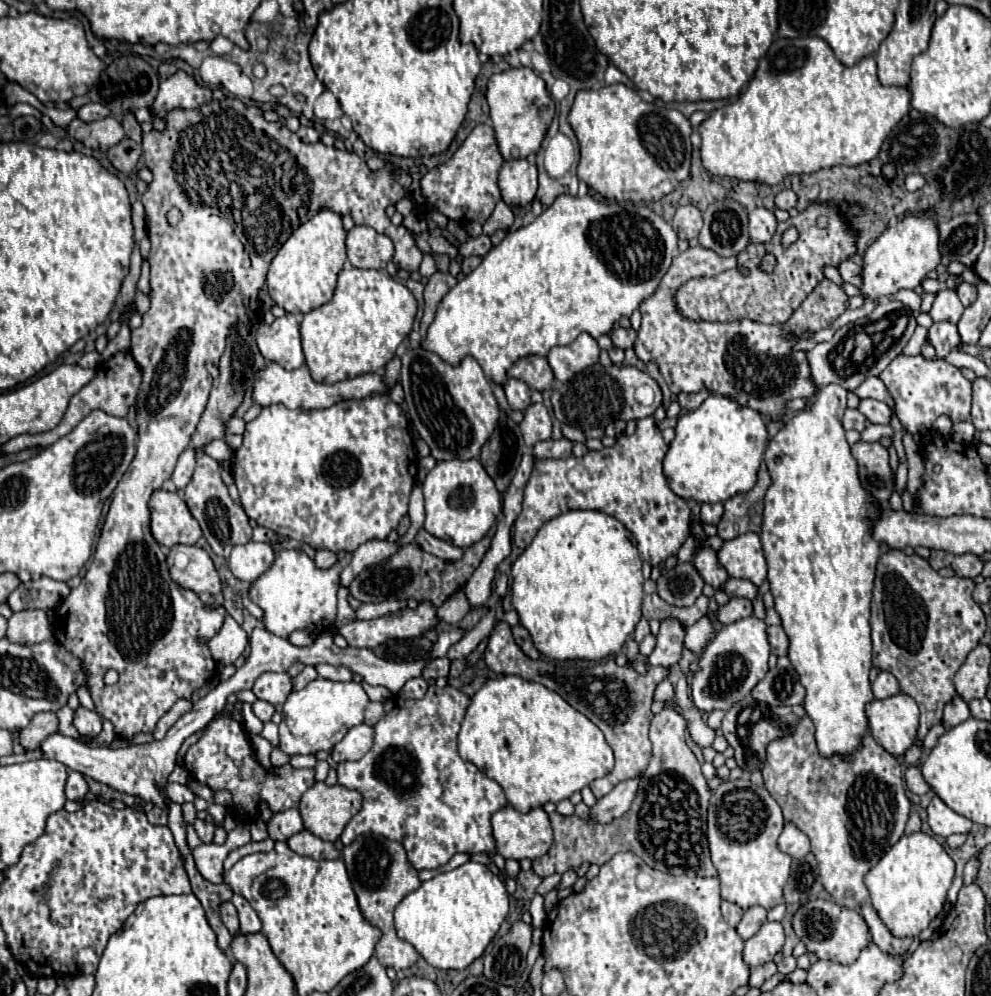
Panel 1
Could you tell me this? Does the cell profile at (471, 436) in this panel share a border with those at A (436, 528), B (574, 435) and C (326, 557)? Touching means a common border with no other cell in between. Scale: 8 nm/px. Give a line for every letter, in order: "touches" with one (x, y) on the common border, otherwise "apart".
A: touches (457, 458)
B: apart
C: apart

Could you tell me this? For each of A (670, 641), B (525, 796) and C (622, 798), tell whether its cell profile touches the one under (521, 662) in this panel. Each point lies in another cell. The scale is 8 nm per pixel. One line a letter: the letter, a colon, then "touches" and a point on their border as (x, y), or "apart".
A: touches (659, 665)
B: touches (578, 711)
C: touches (618, 783)

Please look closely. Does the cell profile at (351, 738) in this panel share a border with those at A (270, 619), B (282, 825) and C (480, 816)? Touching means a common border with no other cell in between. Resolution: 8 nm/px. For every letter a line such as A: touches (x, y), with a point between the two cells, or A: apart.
A: apart
B: apart
C: touches (365, 753)

